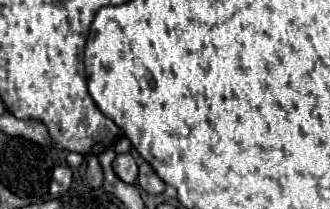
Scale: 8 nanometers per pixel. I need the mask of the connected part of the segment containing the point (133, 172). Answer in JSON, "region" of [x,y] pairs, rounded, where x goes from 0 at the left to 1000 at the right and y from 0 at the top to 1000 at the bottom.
{"region":[[[382,727],[382,737],[358,737],[339,794],[345,794],[352,842],[358,842],[370,871],[382,871],[382,880],[406,880],[406,871],[412,871],[421,799],[412,766],[400,756],[400,737],[388,737],[388,727]]]}

